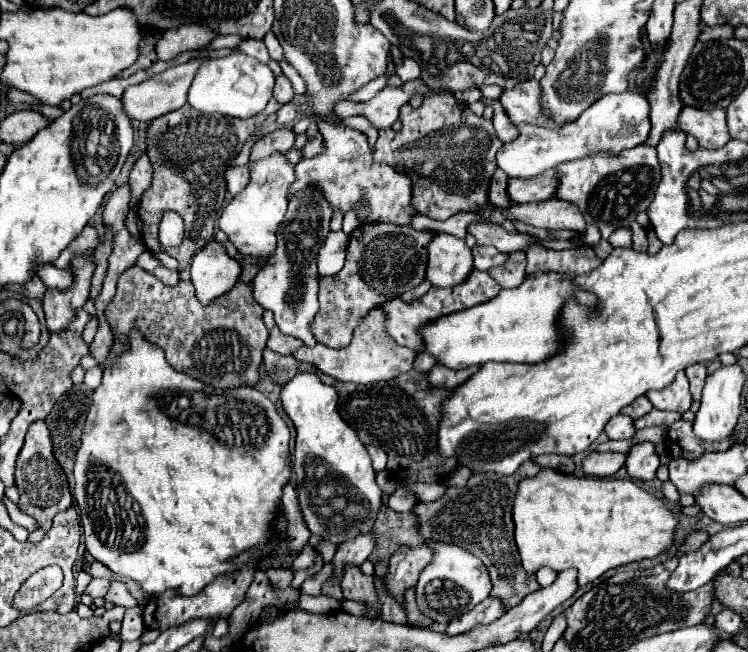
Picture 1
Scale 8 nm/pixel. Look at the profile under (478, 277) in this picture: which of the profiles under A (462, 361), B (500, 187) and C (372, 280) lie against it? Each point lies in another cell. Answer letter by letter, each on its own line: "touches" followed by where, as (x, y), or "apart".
A: touches (450, 314)
B: apart
C: touches (388, 301)

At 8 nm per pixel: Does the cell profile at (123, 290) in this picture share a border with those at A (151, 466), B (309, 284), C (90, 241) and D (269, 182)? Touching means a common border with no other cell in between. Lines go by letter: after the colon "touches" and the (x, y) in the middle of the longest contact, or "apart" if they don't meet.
A: touches (174, 367)
B: touches (255, 299)
C: apart
D: touches (244, 282)

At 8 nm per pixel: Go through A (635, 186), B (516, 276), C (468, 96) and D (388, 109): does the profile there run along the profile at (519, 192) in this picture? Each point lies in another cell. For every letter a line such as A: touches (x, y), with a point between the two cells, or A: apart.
A: touches (557, 181)
B: apart
C: apart
D: apart

